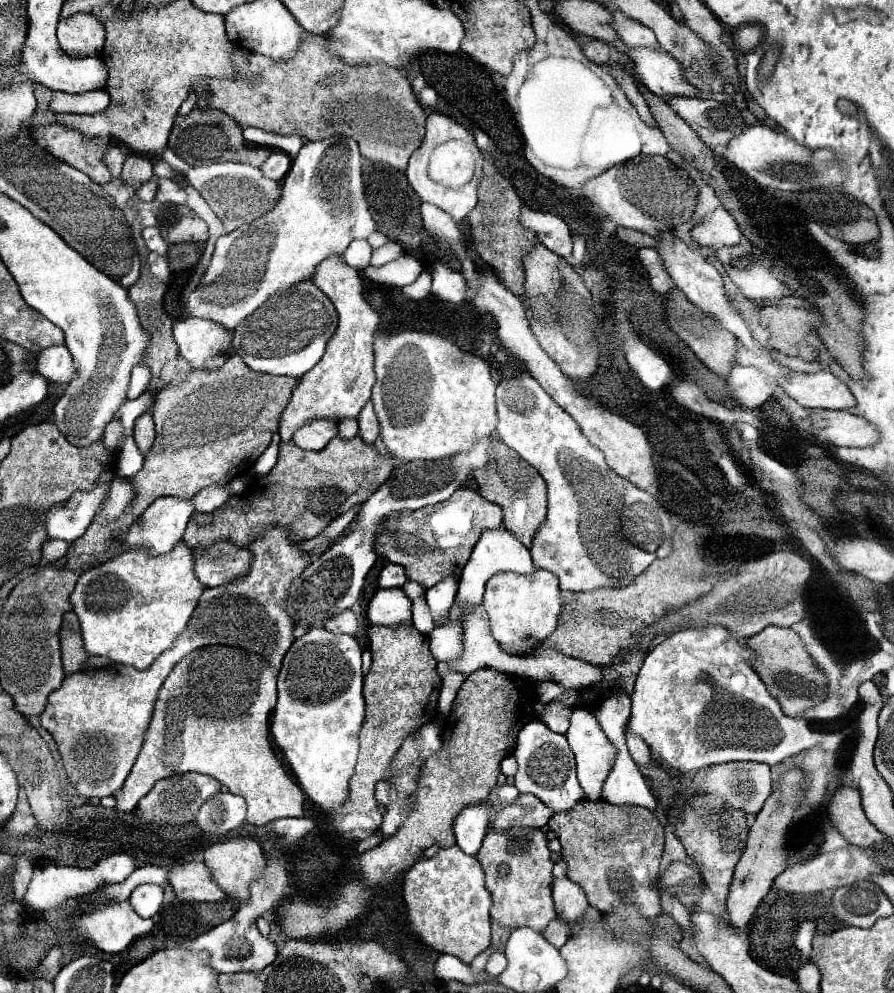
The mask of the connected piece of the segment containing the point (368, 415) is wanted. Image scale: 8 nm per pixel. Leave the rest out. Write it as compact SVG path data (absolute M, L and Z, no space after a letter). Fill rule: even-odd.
M371 401L363 407L363 411L357 417L357 421L359 421L359 437L365 443L373 445L375 439L377 439L377 435L379 435L379 423L377 423L377 417L373 413L373 403Z

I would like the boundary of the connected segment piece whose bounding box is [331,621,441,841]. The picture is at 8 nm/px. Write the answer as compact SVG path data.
M405 621L397 627L371 625L367 629L367 637L373 663L363 687L367 707L365 723L359 735L359 759L351 777L349 799L331 813L331 825L337 829L337 833L353 841L361 841L379 829L381 811L377 811L377 801L373 797L375 783L389 777L389 763L403 739L435 719L437 697L441 689L441 677L435 669L437 661L431 655L429 637L419 633L413 621Z

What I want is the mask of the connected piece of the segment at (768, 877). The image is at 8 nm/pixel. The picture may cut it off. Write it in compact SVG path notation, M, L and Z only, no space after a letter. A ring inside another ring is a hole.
M791 767L789 771L785 771L783 777L779 779L779 783L775 783L771 797L765 801L763 809L759 811L755 825L751 827L747 847L735 867L733 883L729 885L729 895L727 895L727 903L725 903L729 921L733 927L737 927L737 931L747 929L747 923L751 921L757 905L769 893L773 879L787 867L785 831L797 809L797 797L799 797L799 789L801 789L803 781L805 781L805 775L803 775L801 767Z

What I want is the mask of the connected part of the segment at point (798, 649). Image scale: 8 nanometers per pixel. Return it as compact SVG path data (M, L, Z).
M765 627L757 635L747 639L749 649L757 655L757 663L753 663L755 671L761 675L765 687L769 687L771 695L781 703L785 715L795 717L803 713L807 707L819 703L825 695L825 677L815 667L809 653L803 649L803 643L795 635L793 629L783 627Z

